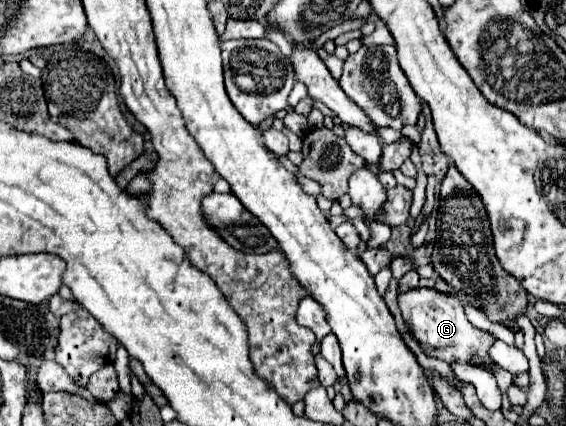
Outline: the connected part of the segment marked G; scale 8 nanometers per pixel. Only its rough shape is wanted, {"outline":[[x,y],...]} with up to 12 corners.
{"outline":[[433,288],[399,294],[427,356],[493,372],[497,338],[467,320],[461,298]]}

